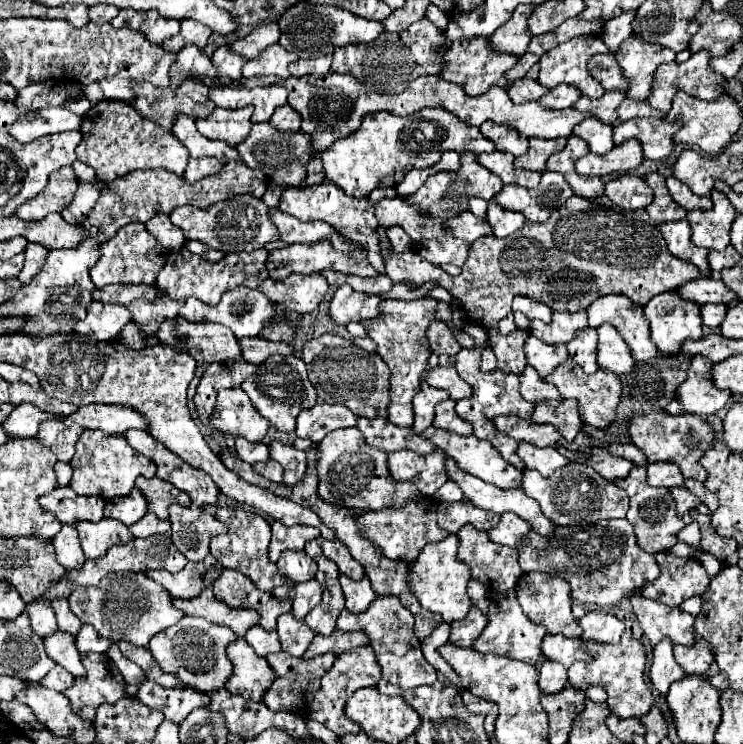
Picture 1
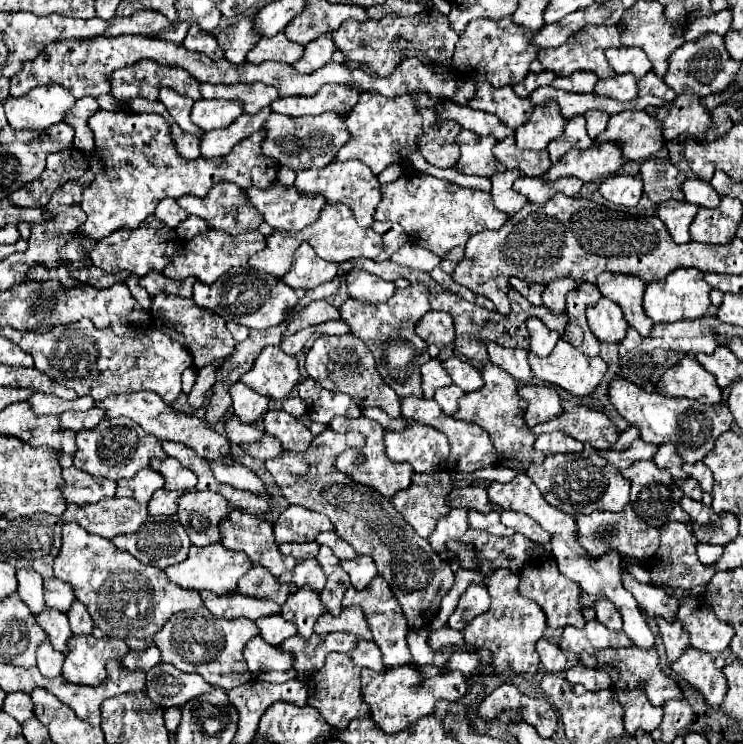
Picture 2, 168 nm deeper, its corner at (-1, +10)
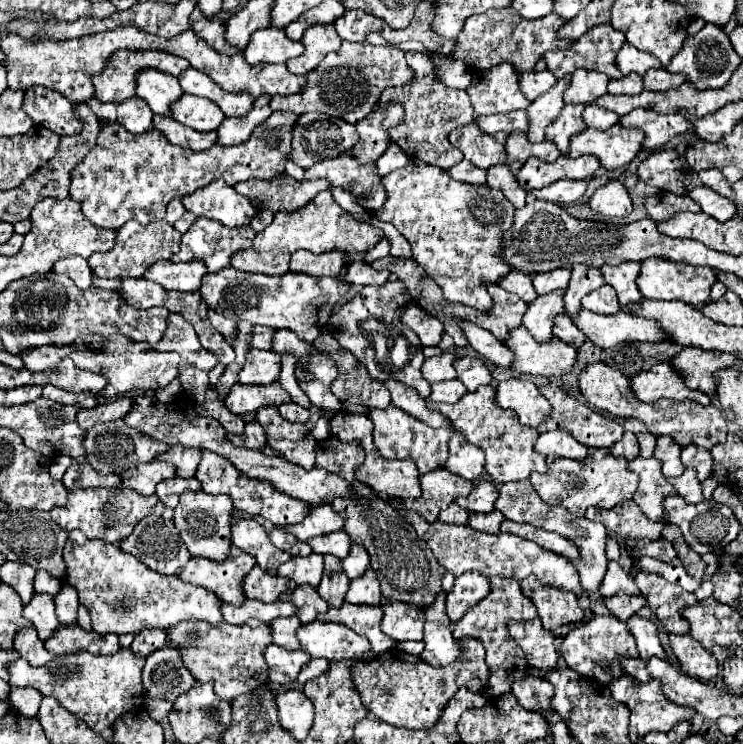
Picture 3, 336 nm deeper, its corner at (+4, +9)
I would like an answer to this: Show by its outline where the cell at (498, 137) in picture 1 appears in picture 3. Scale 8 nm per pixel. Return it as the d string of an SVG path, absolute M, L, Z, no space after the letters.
M502 63L486 71L474 73L466 89L476 115L494 115L526 109L530 101L518 89L518 73L512 65Z

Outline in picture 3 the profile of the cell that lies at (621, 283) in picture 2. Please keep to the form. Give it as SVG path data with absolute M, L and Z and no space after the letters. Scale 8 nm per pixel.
M634 261L622 263L618 267L612 267L612 265L602 267L604 283L614 287L618 301L620 301L620 309L630 315L632 315L630 305L640 305L640 301L642 301L642 295L636 287L638 273L640 273L640 263L634 263Z

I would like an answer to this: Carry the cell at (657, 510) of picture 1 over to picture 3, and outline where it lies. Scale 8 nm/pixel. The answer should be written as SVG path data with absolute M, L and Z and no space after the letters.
M654 457L634 459L628 463L628 469L640 477L632 501L642 509L642 513L646 513L646 517L650 517L650 521L662 521L662 503L668 495L674 495L674 487L664 479L660 467L662 463Z

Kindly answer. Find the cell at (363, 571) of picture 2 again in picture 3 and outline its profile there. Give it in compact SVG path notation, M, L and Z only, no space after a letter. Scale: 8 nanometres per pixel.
M352 545L348 557L342 561L342 569L346 571L346 575L350 579L362 577L362 573L366 573L368 567L370 567L370 559L368 559L366 549L360 547L360 545Z

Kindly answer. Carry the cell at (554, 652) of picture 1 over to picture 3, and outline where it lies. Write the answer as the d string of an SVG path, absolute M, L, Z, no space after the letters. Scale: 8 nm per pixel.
M596 615L588 623L574 627L562 641L560 653L566 661L566 665L574 671L578 671L584 677L596 679L600 683L610 683L616 677L622 677L624 671L620 663L616 661L616 655L626 655L626 657L638 657L638 649L634 643L632 633L628 631L626 623L610 617L610 615Z

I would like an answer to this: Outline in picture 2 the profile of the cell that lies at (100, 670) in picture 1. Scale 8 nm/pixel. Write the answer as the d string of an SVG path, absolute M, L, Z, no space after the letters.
M71 636L67 640L69 652L63 660L63 676L73 684L95 686L101 684L105 672L105 660L121 660L129 648L119 638L93 638L89 636Z

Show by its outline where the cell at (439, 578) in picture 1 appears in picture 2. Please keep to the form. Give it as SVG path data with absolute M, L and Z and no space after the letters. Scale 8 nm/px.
M455 508L439 520L435 532L429 536L429 542L431 542L431 546L435 548L437 554L443 554L443 544L447 544L449 538L463 536L467 528L469 528L467 510L465 508Z

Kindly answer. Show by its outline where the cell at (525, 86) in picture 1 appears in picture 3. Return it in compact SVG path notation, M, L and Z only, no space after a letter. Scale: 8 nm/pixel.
M528 71L528 73L520 75L520 89L530 101L534 101L542 93L546 93L554 83L556 83L556 77L550 71L542 71L542 73Z

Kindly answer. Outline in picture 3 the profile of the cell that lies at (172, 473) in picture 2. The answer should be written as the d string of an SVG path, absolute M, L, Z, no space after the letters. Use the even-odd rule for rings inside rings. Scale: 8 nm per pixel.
M170 447L166 453L162 453L158 459L162 461L170 461L178 467L178 477L194 477L196 467L198 467L198 459L200 453L198 449L186 449L186 447ZM182 469L182 471L180 471Z

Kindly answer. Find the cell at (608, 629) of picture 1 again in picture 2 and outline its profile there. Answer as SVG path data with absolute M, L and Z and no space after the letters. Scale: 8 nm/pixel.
M597 600L593 604L593 608L597 612L597 620L601 624L605 624L607 628L613 628L613 630L621 630L623 628L621 614L619 614L619 610L615 608L615 604L611 600Z

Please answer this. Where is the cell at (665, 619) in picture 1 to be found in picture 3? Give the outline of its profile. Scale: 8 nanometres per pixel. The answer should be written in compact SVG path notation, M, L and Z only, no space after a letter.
M618 561L608 563L608 571L604 575L604 581L600 585L602 597L612 597L618 591L624 591L628 595L638 595L638 587L634 585L634 579L626 567L622 567Z

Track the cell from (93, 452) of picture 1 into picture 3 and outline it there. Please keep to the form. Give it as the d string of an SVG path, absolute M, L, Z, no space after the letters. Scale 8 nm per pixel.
M122 419L108 421L108 423L102 423L102 425L94 425L92 429L86 431L82 445L84 445L84 451L86 451L86 459L90 461L90 465L94 469L98 469L98 473L114 473L114 475L120 475L126 467L130 467L134 463L154 461L160 453L164 453L168 449L166 443L154 441L152 437L138 433L132 427L126 427L126 423Z

